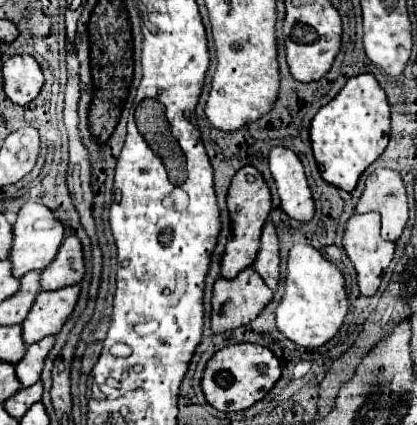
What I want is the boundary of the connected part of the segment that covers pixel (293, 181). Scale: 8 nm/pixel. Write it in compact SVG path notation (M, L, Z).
M276 146L270 150L268 164L278 188L282 210L294 220L308 222L314 216L314 200L298 156L284 146Z

